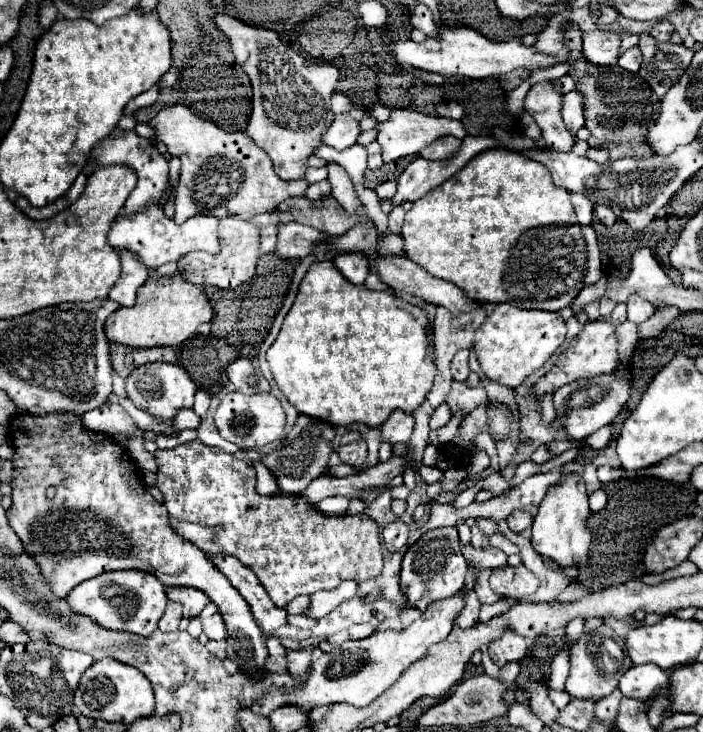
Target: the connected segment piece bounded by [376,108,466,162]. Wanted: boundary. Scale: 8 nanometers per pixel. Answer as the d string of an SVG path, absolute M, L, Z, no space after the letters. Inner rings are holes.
M392 108L390 110L390 118L386 122L376 122L376 132L378 132L378 144L382 146L382 158L384 162L392 162L404 156L414 156L420 154L420 150L434 142L438 136L456 136L456 138L464 138L466 130L462 126L462 122L458 120L450 120L450 118L434 118L434 116L426 116L420 112L414 112L410 108Z

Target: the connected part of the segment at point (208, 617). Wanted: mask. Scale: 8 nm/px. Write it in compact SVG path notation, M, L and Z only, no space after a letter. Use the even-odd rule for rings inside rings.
M208 604L202 612L200 612L200 622L202 622L202 628L204 628L204 634L210 638L210 640L222 640L226 636L226 628L224 628L224 620L218 612L218 606L216 604Z

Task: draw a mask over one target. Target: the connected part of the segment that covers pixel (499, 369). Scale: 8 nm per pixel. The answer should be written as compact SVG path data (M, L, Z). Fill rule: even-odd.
M496 304L490 308L486 322L474 336L474 350L478 354L484 374L506 386L518 386L532 370L540 368L554 350L564 342L566 326L558 312L522 310L510 304Z

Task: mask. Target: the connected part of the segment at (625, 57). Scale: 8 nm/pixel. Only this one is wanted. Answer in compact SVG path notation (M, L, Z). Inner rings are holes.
M638 46L628 48L628 50L622 52L620 58L618 58L618 66L624 68L624 70L628 70L628 72L638 72L640 62L642 62L642 52L640 52Z

